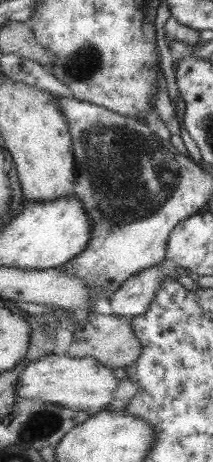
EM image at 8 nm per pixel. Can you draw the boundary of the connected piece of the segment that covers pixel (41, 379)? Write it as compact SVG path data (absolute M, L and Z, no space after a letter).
M52 353L28 363L19 373L17 387L20 389L16 389L16 393L24 399L42 399L44 403L60 403L62 407L74 411L101 411L113 400L114 390L119 383L112 372L94 357L72 358L66 353L62 356Z

